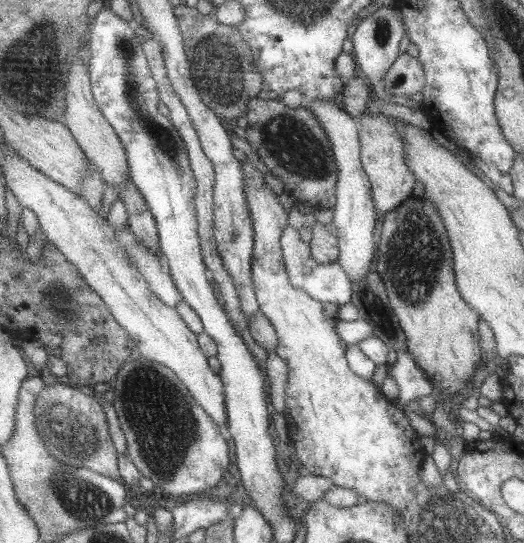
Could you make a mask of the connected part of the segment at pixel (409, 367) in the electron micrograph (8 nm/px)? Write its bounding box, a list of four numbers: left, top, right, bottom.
[388,350,434,405]

